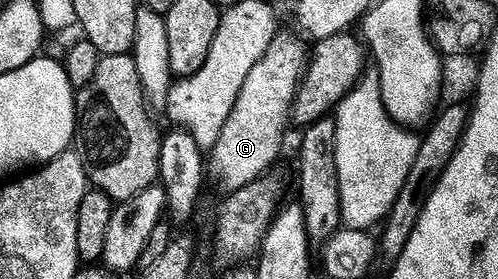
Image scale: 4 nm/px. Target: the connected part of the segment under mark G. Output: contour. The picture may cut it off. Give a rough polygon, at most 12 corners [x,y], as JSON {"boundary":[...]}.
{"boundary":[[276,31],[209,150],[234,190],[279,156],[308,62]]}

